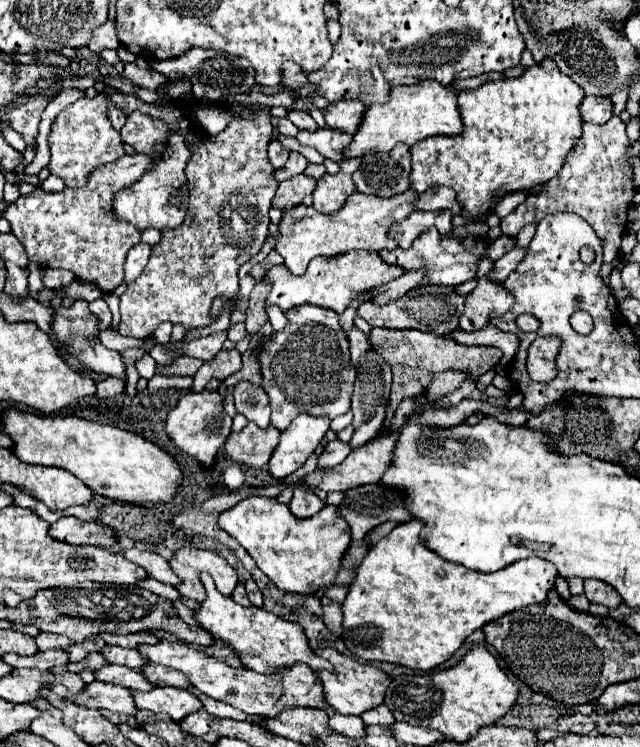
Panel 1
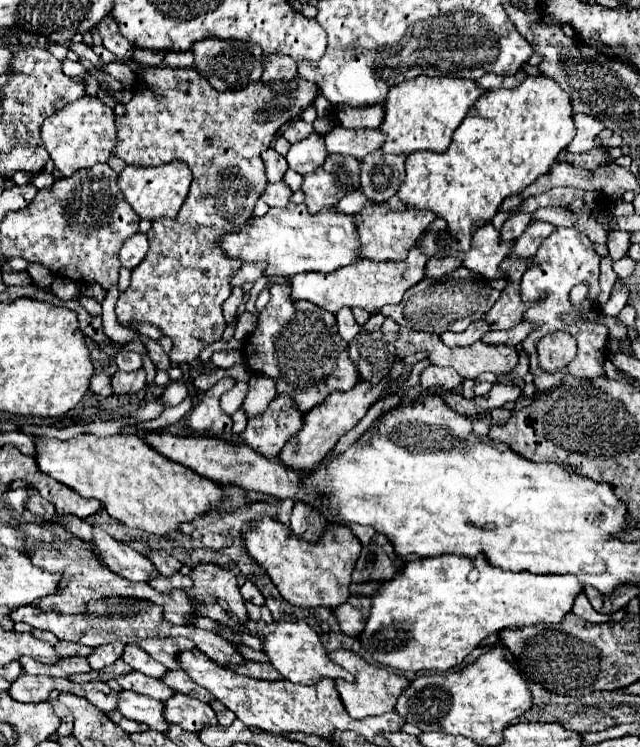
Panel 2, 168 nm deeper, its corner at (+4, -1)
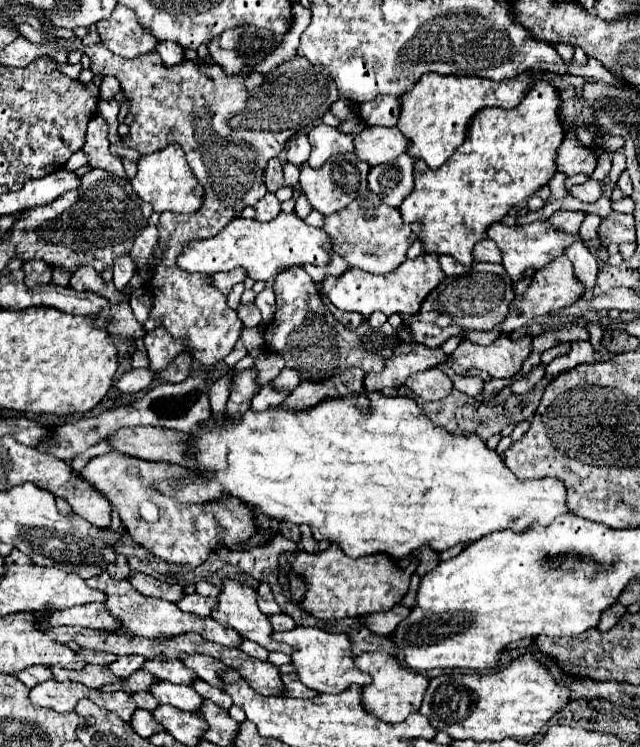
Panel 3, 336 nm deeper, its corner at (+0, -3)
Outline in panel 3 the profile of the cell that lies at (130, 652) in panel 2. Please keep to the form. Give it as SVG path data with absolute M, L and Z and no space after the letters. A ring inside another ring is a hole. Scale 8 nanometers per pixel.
M148 659L144 661L142 669L146 673L152 673L156 675L158 679L162 681L170 681L170 683L182 683L182 685L188 685L196 679L196 673L188 667L184 667L178 659Z

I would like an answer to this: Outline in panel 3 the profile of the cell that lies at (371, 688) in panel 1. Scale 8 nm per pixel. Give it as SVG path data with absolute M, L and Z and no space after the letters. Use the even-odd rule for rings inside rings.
M362 653L354 659L354 665L360 671L372 675L372 683L364 685L360 689L360 701L362 701L362 707L370 715L374 715L376 719L398 723L398 721L406 719L410 713L418 711L418 707L422 705L422 697L428 687L428 677L402 667L392 655L388 655L388 653Z

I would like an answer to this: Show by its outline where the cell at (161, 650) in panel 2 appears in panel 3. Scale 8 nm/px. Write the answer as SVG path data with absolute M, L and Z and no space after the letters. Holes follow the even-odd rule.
M192 653L192 655L184 655L182 659L180 659L186 667L190 667L200 679L204 679L206 683L210 683L210 685L216 685L216 687L220 687L220 677L218 677L218 673L222 671L222 669L226 669L226 665L220 661L220 659L214 659L214 657L210 657L210 655L202 655L202 653Z

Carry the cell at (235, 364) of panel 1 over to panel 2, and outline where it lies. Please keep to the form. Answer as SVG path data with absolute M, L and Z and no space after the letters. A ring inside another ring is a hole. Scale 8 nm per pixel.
M216 351L216 353L212 353L210 361L214 363L214 367L228 369L240 361L240 351Z

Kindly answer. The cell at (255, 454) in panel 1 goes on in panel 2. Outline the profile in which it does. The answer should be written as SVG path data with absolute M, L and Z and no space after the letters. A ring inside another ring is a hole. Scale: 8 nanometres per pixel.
M278 395L264 413L250 417L246 431L240 441L248 443L252 449L268 459L276 459L290 435L298 433L304 425L304 413L298 409L292 397Z

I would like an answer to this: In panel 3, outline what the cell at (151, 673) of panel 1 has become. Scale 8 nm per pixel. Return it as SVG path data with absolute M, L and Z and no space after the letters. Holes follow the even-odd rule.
M196 679L190 687L194 687L194 691L198 691L198 695L202 695L202 697L208 699L208 701L214 701L214 703L220 705L222 709L230 709L230 707L232 707L232 699L230 699L222 689L212 687L212 685L208 685L206 681L202 681L202 679Z

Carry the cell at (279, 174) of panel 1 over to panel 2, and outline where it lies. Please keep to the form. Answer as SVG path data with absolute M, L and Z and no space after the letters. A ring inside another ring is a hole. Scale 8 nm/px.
M312 133L308 139L294 143L286 155L288 167L294 169L300 175L312 173L314 169L318 169L320 165L324 165L328 157L326 145L324 145L324 135L320 133Z

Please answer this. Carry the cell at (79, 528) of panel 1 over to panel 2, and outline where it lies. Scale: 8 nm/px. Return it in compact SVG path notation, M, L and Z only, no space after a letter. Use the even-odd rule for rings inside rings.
M100 525L94 527L94 535L96 535L96 541L92 543L94 553L102 555L102 559L108 561L108 567L114 573L118 573L130 581L144 581L144 583L148 583L150 579L154 579L158 575L156 567L152 565L152 561L148 561L148 557L140 555L138 551L130 549L128 545L124 545L120 541L116 541L108 533L104 533Z

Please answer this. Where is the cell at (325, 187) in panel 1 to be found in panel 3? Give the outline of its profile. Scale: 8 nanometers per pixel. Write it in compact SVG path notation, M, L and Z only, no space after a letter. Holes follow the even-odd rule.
M352 151L338 153L338 155L332 155L320 169L312 169L304 163L300 171L300 185L314 211L320 211L322 215L332 215L344 209L348 203L352 203L358 195L364 195L368 191L368 181L366 181L368 171L370 171L370 165L360 161Z

